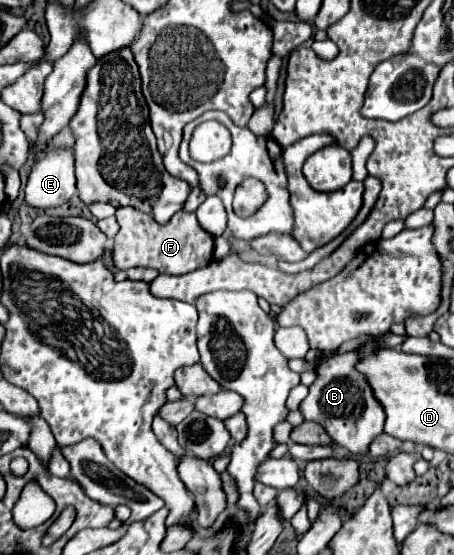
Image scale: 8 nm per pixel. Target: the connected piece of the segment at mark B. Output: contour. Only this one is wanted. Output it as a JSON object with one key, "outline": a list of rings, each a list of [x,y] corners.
{"outline":[[[380,343],[362,345],[348,353],[340,353],[340,355],[332,353],[330,357],[324,357],[316,367],[316,381],[310,385],[308,397],[300,403],[300,411],[306,421],[314,421],[322,425],[336,445],[342,445],[352,453],[368,451],[368,445],[382,433],[384,427],[382,405],[374,397],[372,387],[366,383],[366,377],[354,367],[362,359],[362,351],[366,347],[374,351],[380,349],[382,345]]]}

